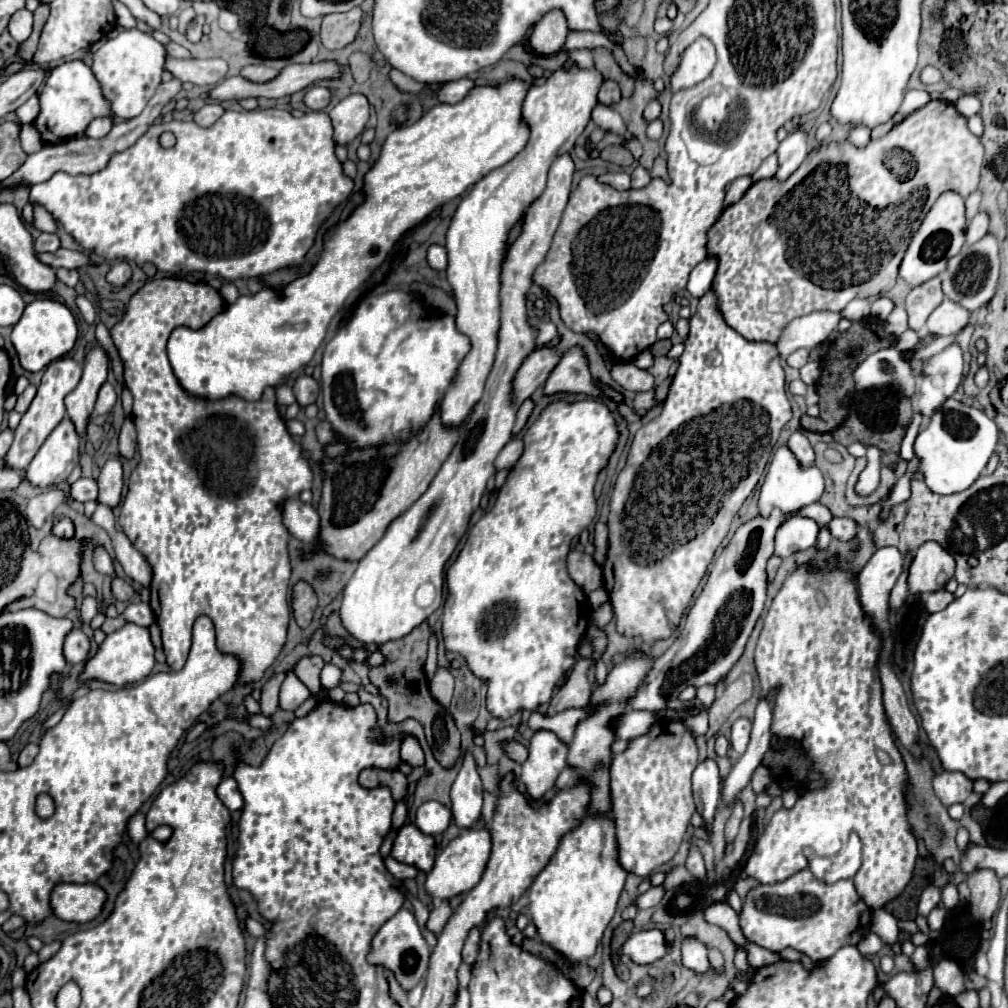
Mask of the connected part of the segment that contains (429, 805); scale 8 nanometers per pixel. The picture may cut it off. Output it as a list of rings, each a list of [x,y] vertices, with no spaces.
[[[426,802],[416,812],[416,826],[424,834],[442,834],[452,822],[452,812],[440,802]]]

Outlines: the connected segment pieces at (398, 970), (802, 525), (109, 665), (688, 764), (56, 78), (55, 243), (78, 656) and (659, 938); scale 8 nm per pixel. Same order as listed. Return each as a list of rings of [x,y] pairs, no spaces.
[[[400,908],[382,928],[380,932],[376,934],[374,942],[372,942],[372,952],[368,956],[370,964],[382,964],[386,966],[388,970],[394,972],[396,980],[406,988],[406,990],[412,990],[426,974],[426,968],[428,968],[428,958],[430,958],[430,946],[426,944],[418,924],[416,924],[416,918],[410,910],[406,908]]]
[[[792,516],[776,532],[774,554],[780,558],[786,558],[798,550],[806,550],[816,544],[818,532],[820,532],[820,526],[812,518]]]
[[[126,624],[118,632],[112,632],[106,636],[106,640],[100,644],[96,656],[92,656],[86,662],[82,680],[96,678],[96,680],[104,680],[108,684],[124,686],[124,684],[132,684],[132,682],[146,678],[152,672],[154,664],[156,664],[156,658],[154,658],[154,646],[152,646],[148,628],[136,626],[136,624]]]
[[[680,720],[658,722],[648,736],[630,740],[626,752],[612,758],[612,810],[606,816],[616,820],[620,864],[628,872],[648,876],[676,854],[696,810],[692,798],[692,772],[696,766],[694,736]]]
[[[68,60],[54,66],[40,92],[40,114],[34,120],[36,130],[42,134],[42,142],[60,144],[72,136],[80,136],[98,116],[110,116],[110,104],[100,96],[100,84],[94,72],[82,60]]]
[[[40,234],[38,240],[36,240],[36,250],[38,252],[56,252],[60,248],[60,240],[56,234]]]
[[[80,628],[72,630],[68,634],[68,640],[64,642],[64,656],[68,664],[78,664],[88,660],[88,652],[90,652],[90,638]]]
[[[642,930],[634,932],[622,946],[622,952],[630,956],[636,964],[652,964],[658,958],[666,956],[668,948],[664,944],[664,934],[660,930]]]

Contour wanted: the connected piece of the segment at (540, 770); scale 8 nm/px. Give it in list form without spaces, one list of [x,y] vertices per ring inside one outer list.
[[[538,730],[534,738],[530,740],[530,756],[522,764],[522,776],[520,780],[526,786],[526,794],[532,800],[540,800],[550,788],[554,788],[554,782],[558,774],[566,766],[568,746],[560,744],[556,736],[548,730]]]

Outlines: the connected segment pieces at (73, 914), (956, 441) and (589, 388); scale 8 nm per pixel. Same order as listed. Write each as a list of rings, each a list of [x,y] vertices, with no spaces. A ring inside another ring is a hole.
[[[58,884],[50,892],[52,914],[66,922],[90,922],[102,910],[106,894],[96,884]]]
[[[948,398],[940,410],[936,410],[928,422],[922,424],[914,442],[914,454],[920,460],[926,486],[936,494],[964,492],[980,478],[984,466],[994,454],[998,444],[998,428],[982,410],[966,406],[954,398]]]
[[[580,346],[568,348],[556,368],[550,372],[546,386],[546,394],[556,392],[574,392],[574,394],[594,394],[602,396],[598,388],[594,388],[594,382],[590,382],[590,368],[586,352]]]

